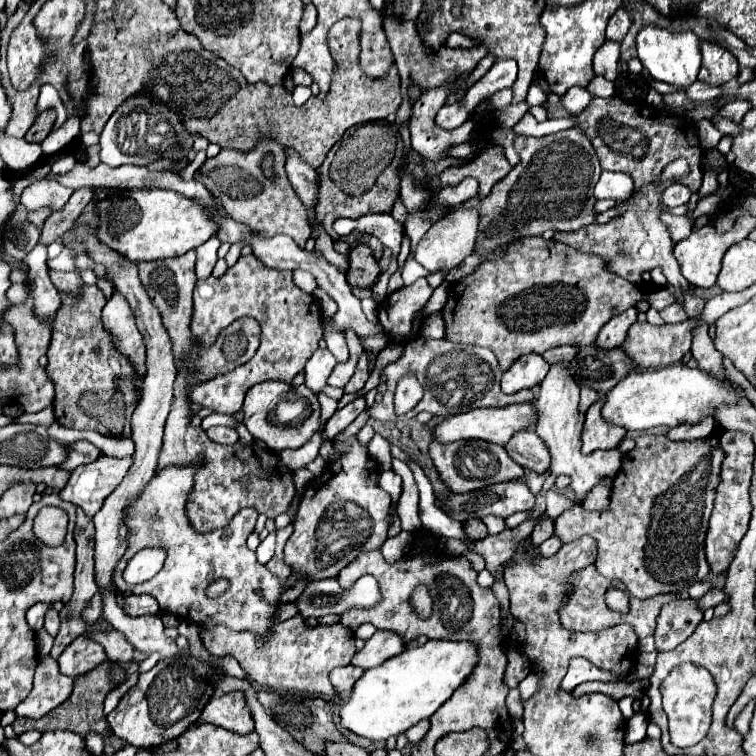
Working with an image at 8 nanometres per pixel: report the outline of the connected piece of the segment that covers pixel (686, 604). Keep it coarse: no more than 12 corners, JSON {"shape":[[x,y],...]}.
{"shape":[[691,596],[661,608],[655,628],[657,652],[677,647],[703,622]]}

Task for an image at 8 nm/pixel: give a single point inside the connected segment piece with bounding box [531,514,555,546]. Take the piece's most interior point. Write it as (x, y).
(545, 530)

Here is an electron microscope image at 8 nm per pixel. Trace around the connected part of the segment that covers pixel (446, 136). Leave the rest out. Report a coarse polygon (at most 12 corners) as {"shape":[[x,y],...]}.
{"shape":[[431,88],[413,104],[411,148],[431,160],[477,138],[477,126],[443,130],[435,114],[455,88]]}

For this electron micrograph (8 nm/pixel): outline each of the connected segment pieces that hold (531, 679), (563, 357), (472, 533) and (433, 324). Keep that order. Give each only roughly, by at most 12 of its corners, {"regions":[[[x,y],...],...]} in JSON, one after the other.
{"regions":[[[529,674],[521,686],[521,700],[529,700],[539,688],[539,678]],[[564,345],[545,352],[549,364],[570,362],[578,346]],[[471,519],[462,526],[472,540],[489,534],[481,519]],[[441,312],[431,314],[421,328],[421,336],[445,338]]]}

